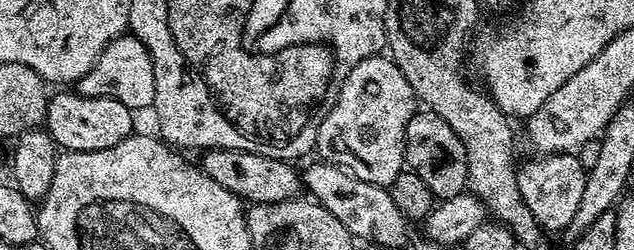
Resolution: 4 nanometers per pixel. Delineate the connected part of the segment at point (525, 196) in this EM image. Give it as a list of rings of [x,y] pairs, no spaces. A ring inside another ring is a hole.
[[[545,153],[537,162],[528,162],[519,169],[516,179],[522,200],[545,232],[562,232],[570,224],[574,212],[579,209],[583,189],[586,187],[586,171],[575,153]]]

